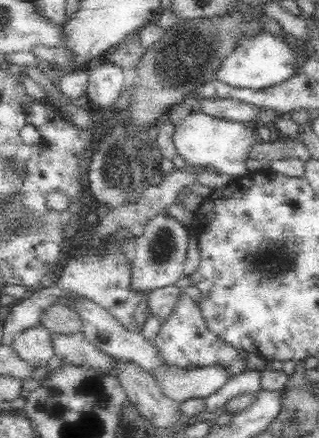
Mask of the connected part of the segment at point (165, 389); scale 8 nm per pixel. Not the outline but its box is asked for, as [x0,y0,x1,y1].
[150,365,231,404]

